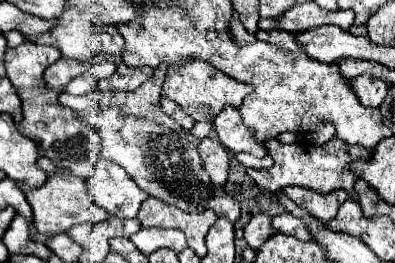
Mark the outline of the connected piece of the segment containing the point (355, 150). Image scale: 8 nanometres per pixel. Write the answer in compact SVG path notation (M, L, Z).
M332 138L330 142L326 142L322 146L316 146L316 144L304 146L299 143L282 144L280 140L272 140L272 142L268 142L266 150L274 158L274 166L270 170L248 170L248 176L260 188L264 188L268 192L278 192L284 186L304 186L304 188L310 188L320 194L328 194L332 190L342 188L342 190L350 192L352 200L356 200L356 194L354 194L356 174L352 174L352 164L358 160L372 158L372 152L366 150L364 146L348 144L338 138Z

